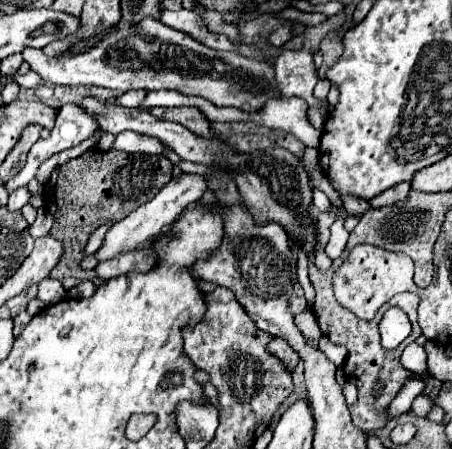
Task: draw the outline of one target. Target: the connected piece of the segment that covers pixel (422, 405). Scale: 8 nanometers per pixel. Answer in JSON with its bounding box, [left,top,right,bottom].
[412,395,432,417]

